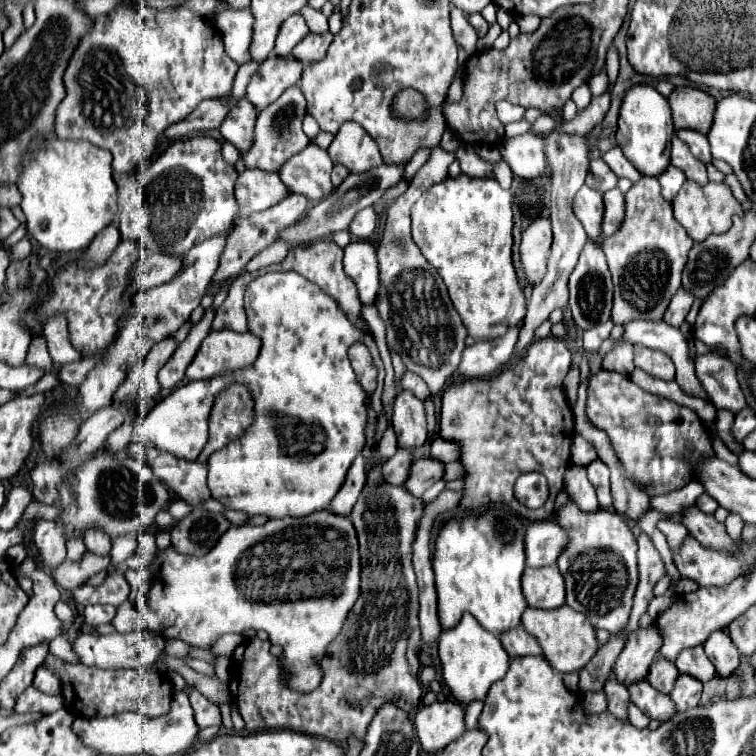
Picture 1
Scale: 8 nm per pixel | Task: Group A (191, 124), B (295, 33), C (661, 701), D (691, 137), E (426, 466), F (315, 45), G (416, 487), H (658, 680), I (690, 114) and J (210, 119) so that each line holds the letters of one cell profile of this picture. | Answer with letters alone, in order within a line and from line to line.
A J
B
C
D
E G
F
H
I

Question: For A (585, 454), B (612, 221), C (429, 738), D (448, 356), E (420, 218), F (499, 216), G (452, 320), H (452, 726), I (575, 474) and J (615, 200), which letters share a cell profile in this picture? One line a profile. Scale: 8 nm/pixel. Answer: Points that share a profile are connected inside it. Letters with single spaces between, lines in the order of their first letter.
A
B J
C H
D G
E F
I

